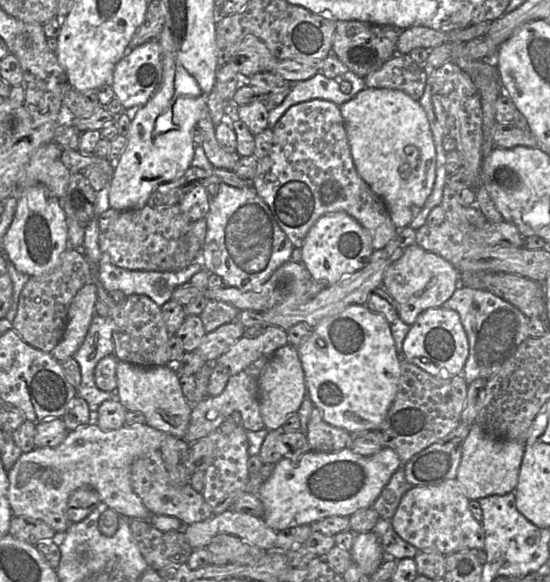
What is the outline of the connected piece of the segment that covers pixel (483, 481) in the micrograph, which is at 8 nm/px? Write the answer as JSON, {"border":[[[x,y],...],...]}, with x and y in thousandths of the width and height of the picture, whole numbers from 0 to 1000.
{"border":[[[860,727],[842,763],[838,792],[827,823],[840,835],[853,863],[893,851],[935,845],[951,782],[953,763],[947,759],[893,753],[867,727]]]}

